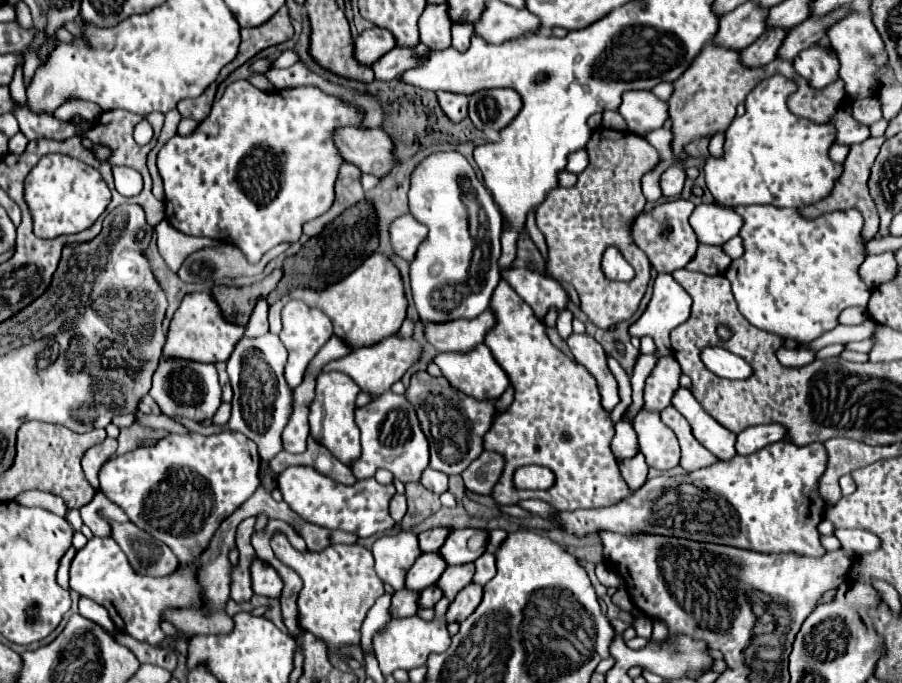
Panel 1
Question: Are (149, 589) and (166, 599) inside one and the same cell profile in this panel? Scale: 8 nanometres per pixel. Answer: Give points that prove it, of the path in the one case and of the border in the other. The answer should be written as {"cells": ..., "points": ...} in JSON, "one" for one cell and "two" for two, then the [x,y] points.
{"cells":"one","points":[[160,588]]}

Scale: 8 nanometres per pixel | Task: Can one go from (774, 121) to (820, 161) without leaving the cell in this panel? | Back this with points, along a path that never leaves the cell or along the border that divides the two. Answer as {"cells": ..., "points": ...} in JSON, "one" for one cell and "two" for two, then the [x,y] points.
{"cells":"one","points":[[771,126],[786,166]]}

